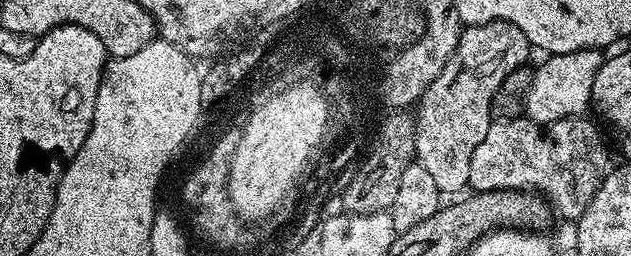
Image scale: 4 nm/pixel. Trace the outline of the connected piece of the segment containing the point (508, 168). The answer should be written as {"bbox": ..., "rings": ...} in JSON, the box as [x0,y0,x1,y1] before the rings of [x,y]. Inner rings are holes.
{"bbox":[469,117,611,219],"rings":[[[528,117],[490,122],[487,137],[471,153],[469,187],[479,191],[528,191],[544,197],[565,219],[583,217],[591,197],[611,170],[601,131],[589,117],[536,123]]]}

